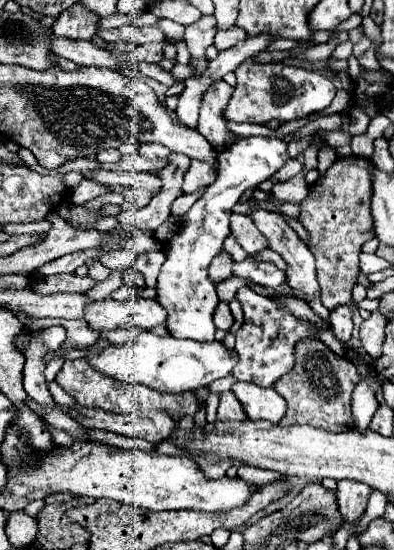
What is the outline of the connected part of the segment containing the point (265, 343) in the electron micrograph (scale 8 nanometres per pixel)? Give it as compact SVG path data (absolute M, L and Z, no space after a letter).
M243 287L237 291L237 299L245 313L245 325L237 331L237 343L235 353L239 357L237 367L233 369L233 377L237 381L255 383L259 387L273 387L273 383L289 373L295 365L295 345L305 339L319 339L319 329L301 319L295 317L285 305L281 305L277 299L261 297L253 293L249 287Z

